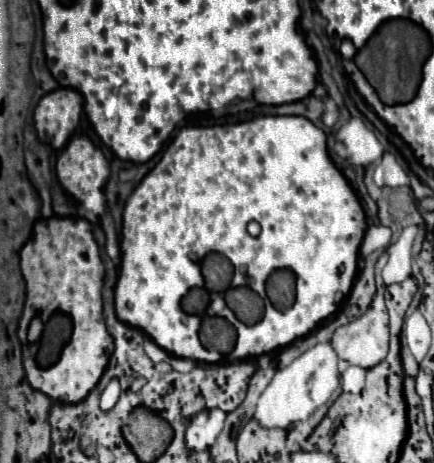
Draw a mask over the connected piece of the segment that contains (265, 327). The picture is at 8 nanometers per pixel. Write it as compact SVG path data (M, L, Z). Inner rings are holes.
M261 116L231 126L181 128L159 164L141 180L125 204L120 241L121 265L115 286L117 318L129 326L141 328L159 348L177 358L193 362L221 360L223 356L201 346L197 334L201 318L181 310L181 298L189 292L189 288L203 284L199 270L201 254L219 252L235 266L231 286L255 290L265 300L265 314L263 320L253 326L239 322L228 307L218 314L208 310L207 315L221 316L237 330L237 344L226 357L227 361L258 358L307 336L337 311L339 302L351 292L358 274L359 250L365 228L365 214L355 192L327 154L325 132L307 118ZM251 220L261 224L261 234L257 238L247 232L247 224ZM281 268L291 270L297 278L297 300L285 312L275 310L265 296L265 282L269 274Z

